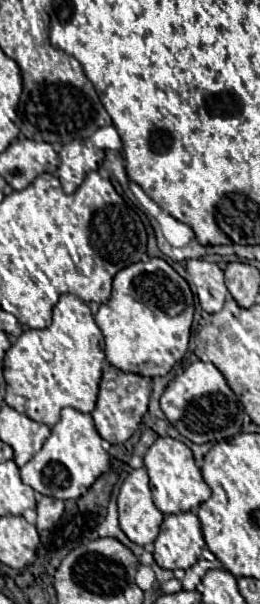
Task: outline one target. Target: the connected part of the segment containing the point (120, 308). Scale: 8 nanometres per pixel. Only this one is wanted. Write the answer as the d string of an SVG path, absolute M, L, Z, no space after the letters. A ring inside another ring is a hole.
M163 258L125 266L113 278L111 298L95 314L95 322L105 336L109 364L141 376L165 376L187 352L193 312L195 300L189 284Z

